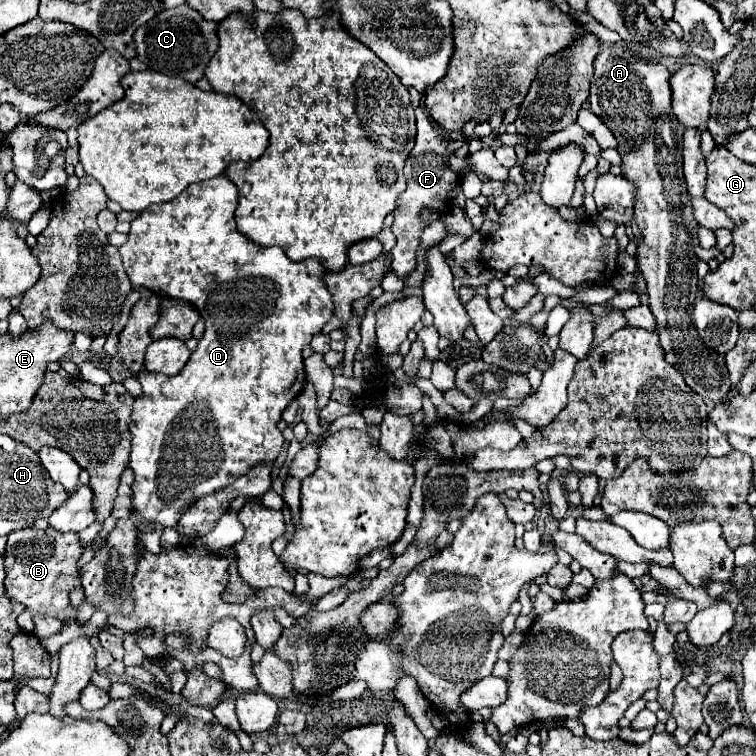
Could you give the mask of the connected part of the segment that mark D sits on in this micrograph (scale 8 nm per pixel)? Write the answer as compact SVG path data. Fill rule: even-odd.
M217 176L217 178L209 178L203 180L199 184L189 186L183 194L179 194L177 198L173 198L171 202L165 204L155 204L149 206L147 210L143 210L133 222L131 222L131 230L129 230L129 240L119 248L121 256L123 256L123 266L127 270L127 276L131 278L131 284L135 288L143 286L149 288L151 292L159 294L159 296L169 296L169 298L187 298L201 314L201 318L207 322L207 330L205 336L199 340L197 350L191 354L189 362L185 364L185 368L177 374L177 376L161 376L155 372L139 372L137 378L141 382L143 394L139 398L135 398L133 404L133 412L131 412L131 422L129 422L129 432L131 432L131 454L129 454L129 468L135 474L133 480L133 512L141 518L143 524L149 524L151 528L173 528L179 518L185 514L185 510L189 508L191 502L195 502L197 498L211 494L219 488L229 486L231 482L235 482L239 476L247 474L247 470L251 470L257 464L273 464L281 446L283 446L283 434L277 428L277 422L281 420L283 410L287 408L287 404L299 396L299 392L303 390L303 382L305 378L305 368L303 368L303 356L301 356L301 348L305 344L311 342L311 338L315 334L321 332L323 324L329 322L329 318L333 316L333 302L331 302L331 294L327 290L327 286L323 284L323 266L319 260L311 258L311 260L303 260L303 262L291 262L283 250L279 246L275 248L259 248L257 244L253 244L251 240L247 240L235 226L235 206L237 206L237 188L225 178L225 176Z

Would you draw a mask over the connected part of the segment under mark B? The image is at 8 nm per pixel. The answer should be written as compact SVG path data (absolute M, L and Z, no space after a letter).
M23 528L7 536L5 548L5 588L13 602L23 604L31 612L57 616L69 608L69 592L81 584L77 560L83 552L83 544L77 540L75 532L57 532L53 528L37 530Z

